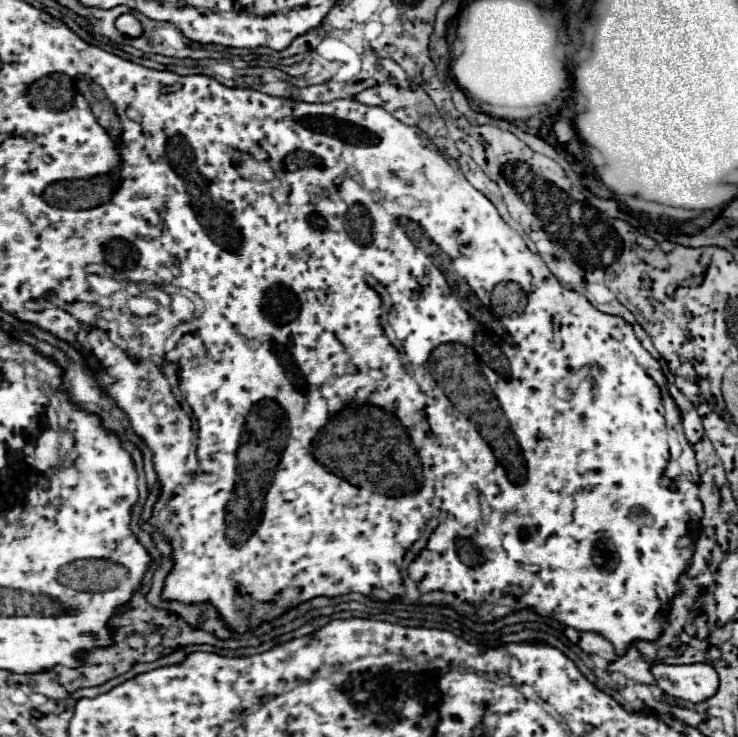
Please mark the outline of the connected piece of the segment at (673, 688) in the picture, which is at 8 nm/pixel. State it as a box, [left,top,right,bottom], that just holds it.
[652,664,720,702]

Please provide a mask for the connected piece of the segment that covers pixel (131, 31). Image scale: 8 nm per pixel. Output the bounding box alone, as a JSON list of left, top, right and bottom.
[116,14,144,38]

